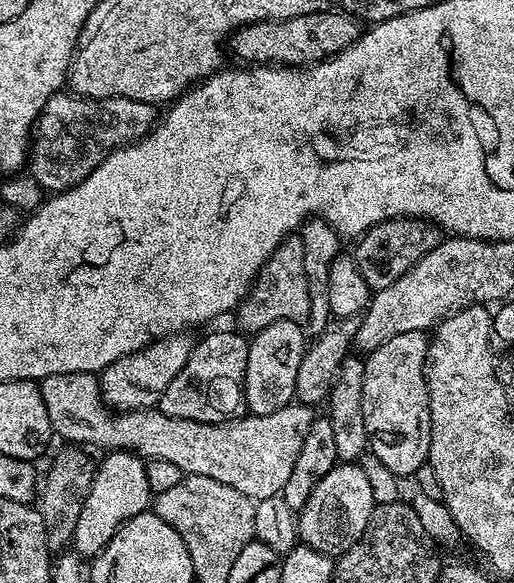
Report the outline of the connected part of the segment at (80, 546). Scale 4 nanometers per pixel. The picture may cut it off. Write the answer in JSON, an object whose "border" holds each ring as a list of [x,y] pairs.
{"border":[[[109,451],[103,457],[104,460],[96,463],[94,481],[90,485],[90,493],[86,493],[86,505],[82,505],[71,541],[76,554],[88,561],[104,552],[123,523],[149,510],[154,499],[154,493],[146,481],[145,460],[141,456],[131,451]]]}

